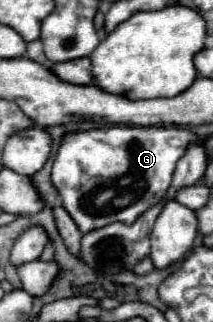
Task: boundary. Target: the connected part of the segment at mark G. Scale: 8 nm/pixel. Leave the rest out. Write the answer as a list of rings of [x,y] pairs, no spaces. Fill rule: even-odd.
[[[108,126],[66,134],[56,154],[52,182],[64,198],[62,206],[84,234],[112,222],[132,224],[166,196],[178,158],[196,138],[190,130],[174,126]]]

